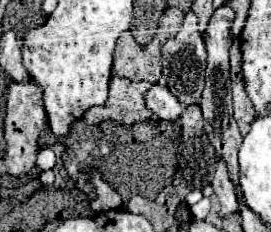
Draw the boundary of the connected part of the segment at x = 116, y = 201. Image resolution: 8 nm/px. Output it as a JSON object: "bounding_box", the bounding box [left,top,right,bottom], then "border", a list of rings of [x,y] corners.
{"bounding_box":[88,170,122,214],"border":[[[90,170],[88,174],[90,174],[90,182],[94,186],[94,192],[96,192],[96,198],[90,202],[90,212],[98,214],[98,212],[120,208],[122,206],[120,194],[102,180],[100,172],[98,170]]]}

